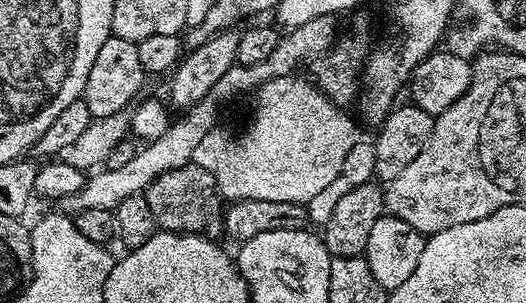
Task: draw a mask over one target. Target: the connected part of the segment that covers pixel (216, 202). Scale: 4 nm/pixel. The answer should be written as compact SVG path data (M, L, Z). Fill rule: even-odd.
M194 162L163 172L144 191L156 225L166 233L206 234L215 240L224 233L225 204L216 178L207 168Z

